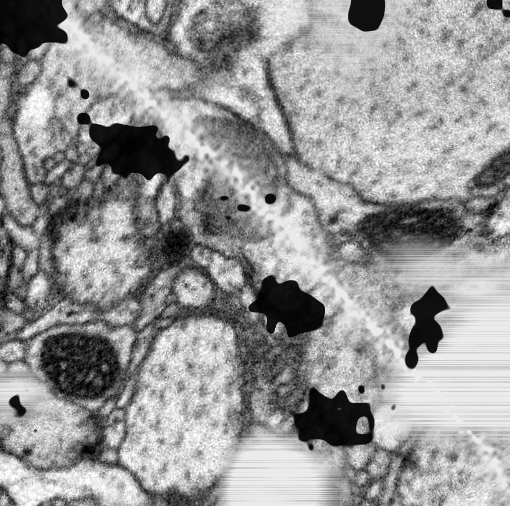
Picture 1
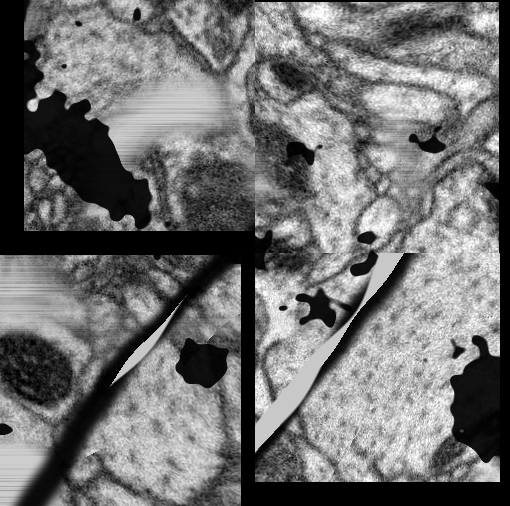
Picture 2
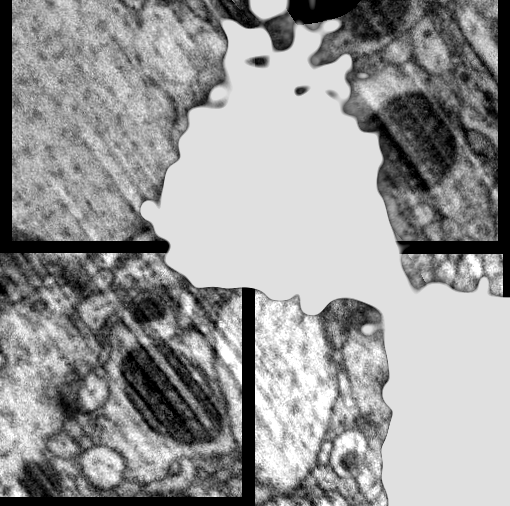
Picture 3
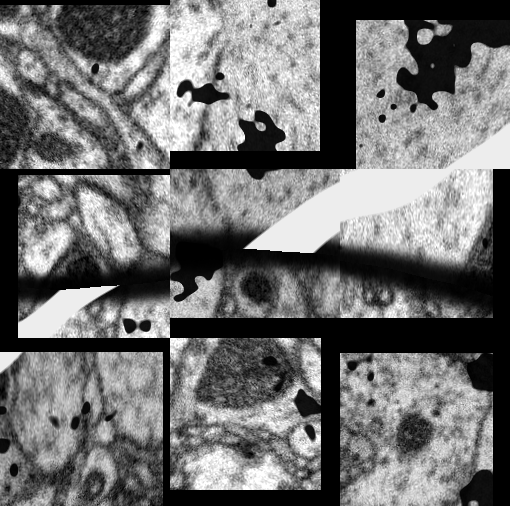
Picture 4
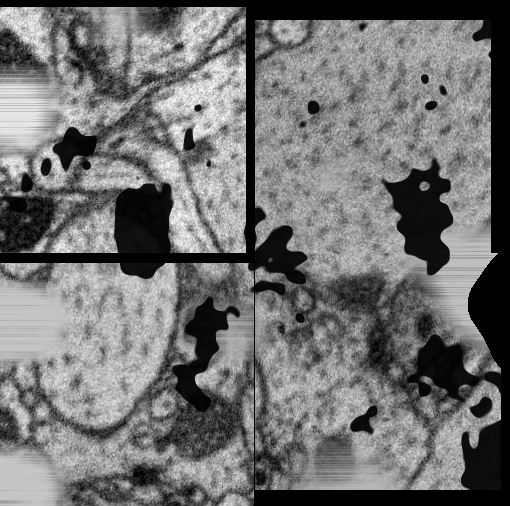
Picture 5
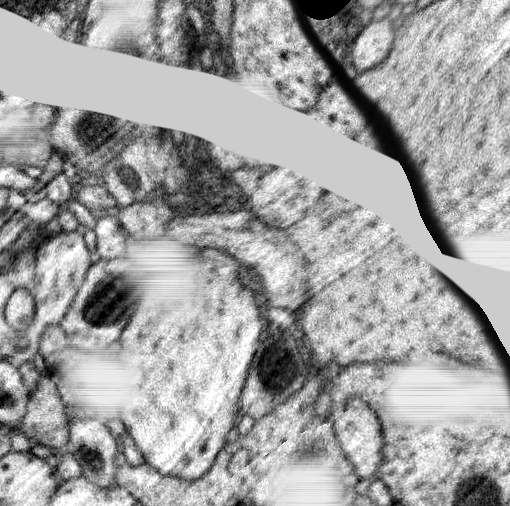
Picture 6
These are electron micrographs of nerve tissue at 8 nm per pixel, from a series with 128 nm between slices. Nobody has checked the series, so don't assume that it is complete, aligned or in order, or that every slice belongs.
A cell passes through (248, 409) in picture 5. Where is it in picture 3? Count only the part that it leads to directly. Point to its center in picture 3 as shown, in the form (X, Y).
(94, 392)

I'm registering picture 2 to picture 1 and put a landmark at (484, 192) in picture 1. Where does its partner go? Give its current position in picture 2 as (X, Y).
(454, 456)

